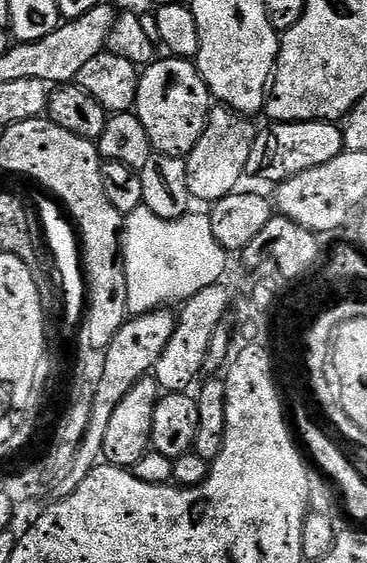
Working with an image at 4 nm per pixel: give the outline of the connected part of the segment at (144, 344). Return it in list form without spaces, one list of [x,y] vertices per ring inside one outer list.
[[[159,309],[149,311],[146,315],[127,318],[120,333],[116,333],[116,337],[112,339],[112,345],[108,345],[106,354],[100,360],[102,376],[99,377],[98,383],[93,384],[94,400],[92,413],[88,417],[88,429],[84,433],[81,445],[78,446],[78,452],[70,470],[57,480],[57,483],[59,482],[58,493],[56,493],[58,499],[67,499],[72,493],[76,493],[76,489],[80,489],[80,481],[84,481],[84,477],[88,477],[88,473],[92,473],[94,468],[99,466],[104,449],[104,436],[116,405],[124,401],[124,397],[131,392],[132,385],[136,385],[136,381],[147,378],[153,372],[168,341],[172,341],[172,333],[177,324],[173,310]]]

